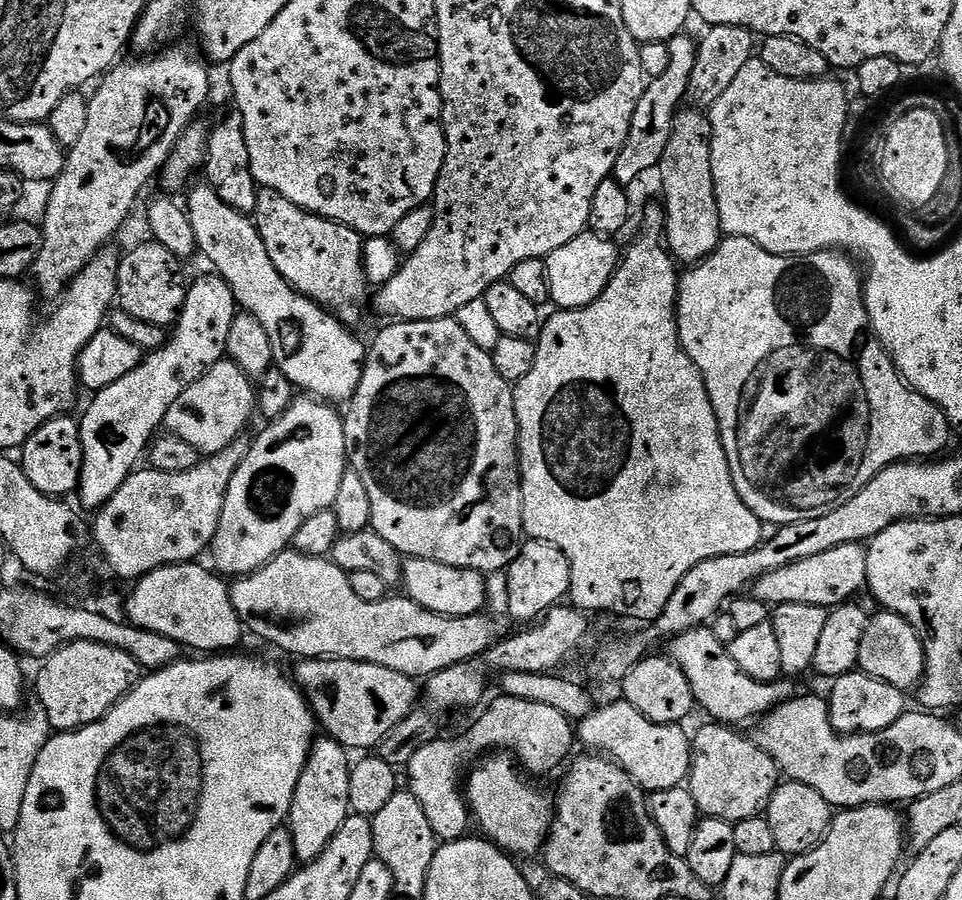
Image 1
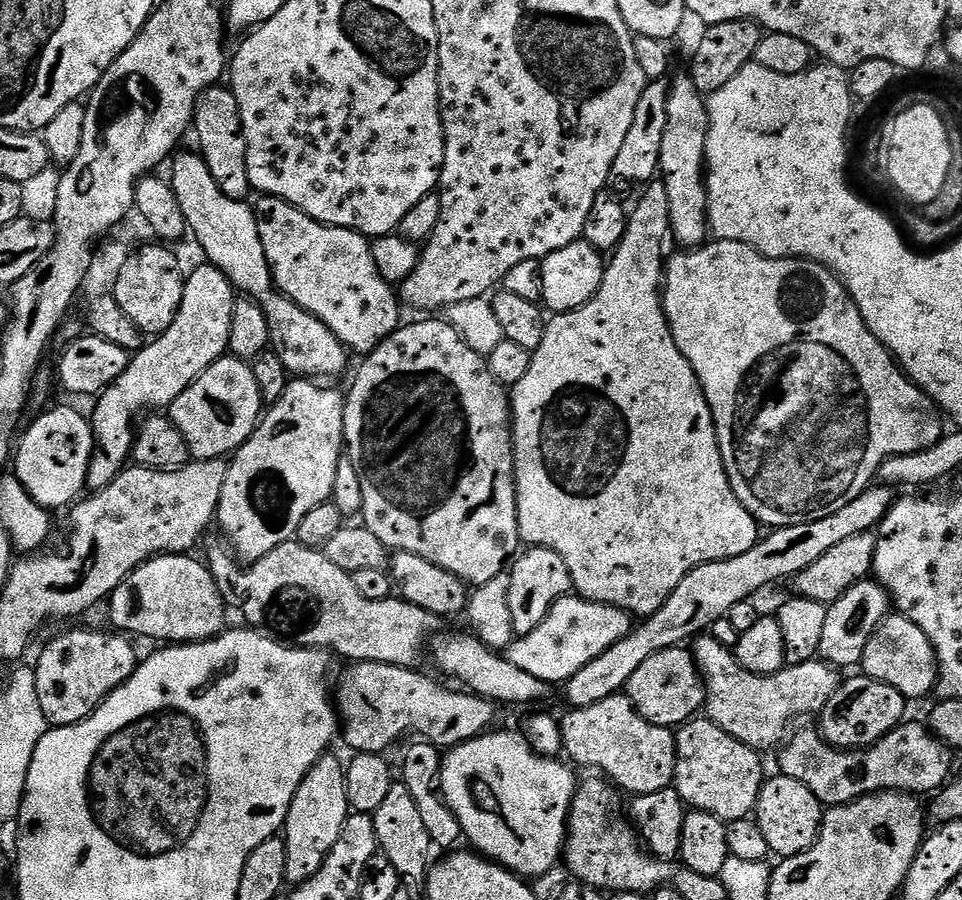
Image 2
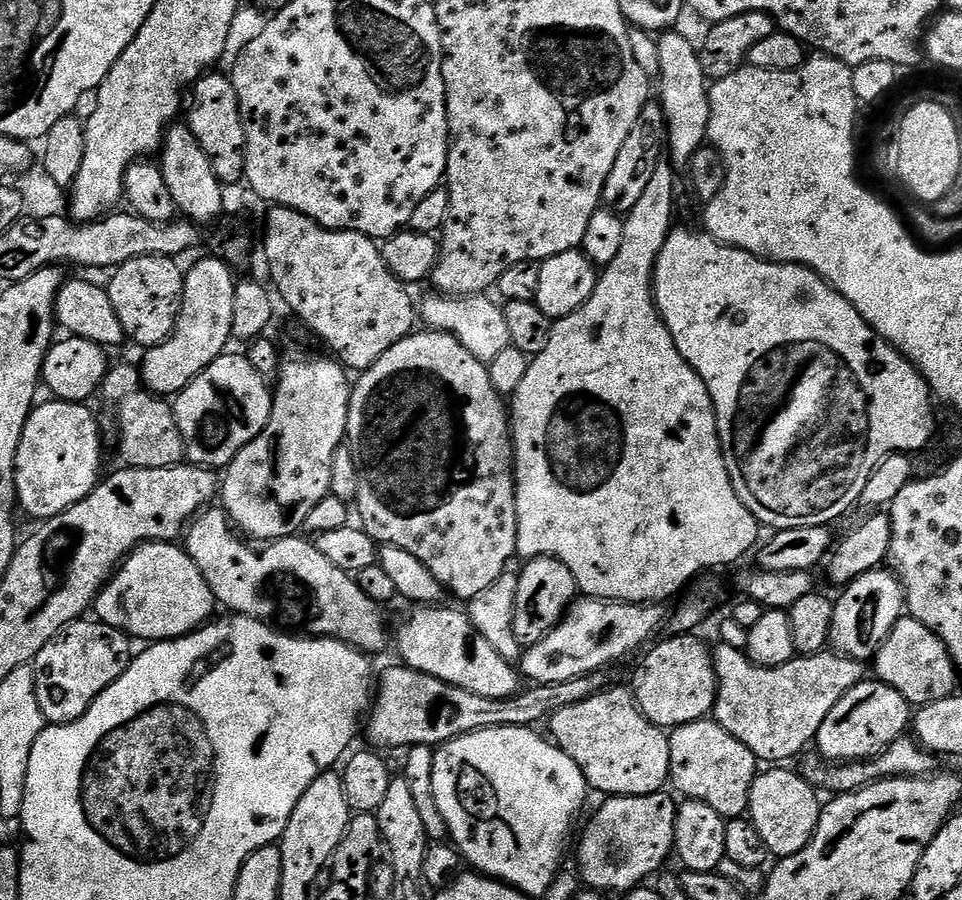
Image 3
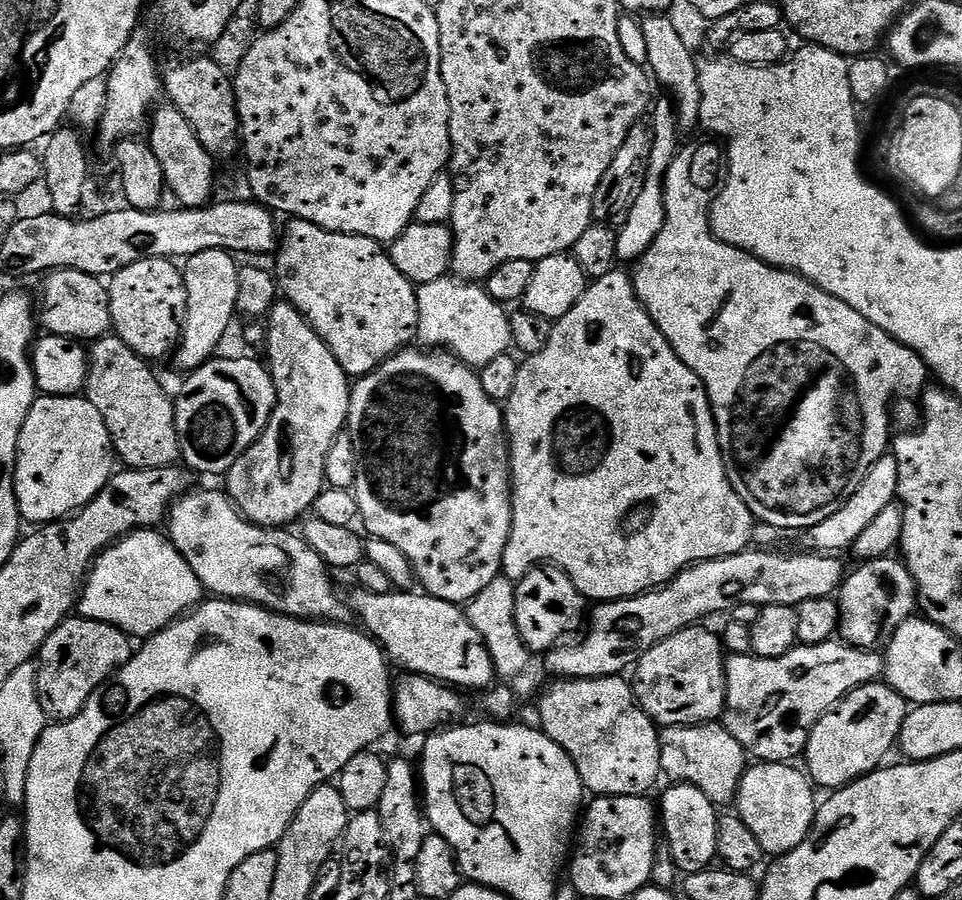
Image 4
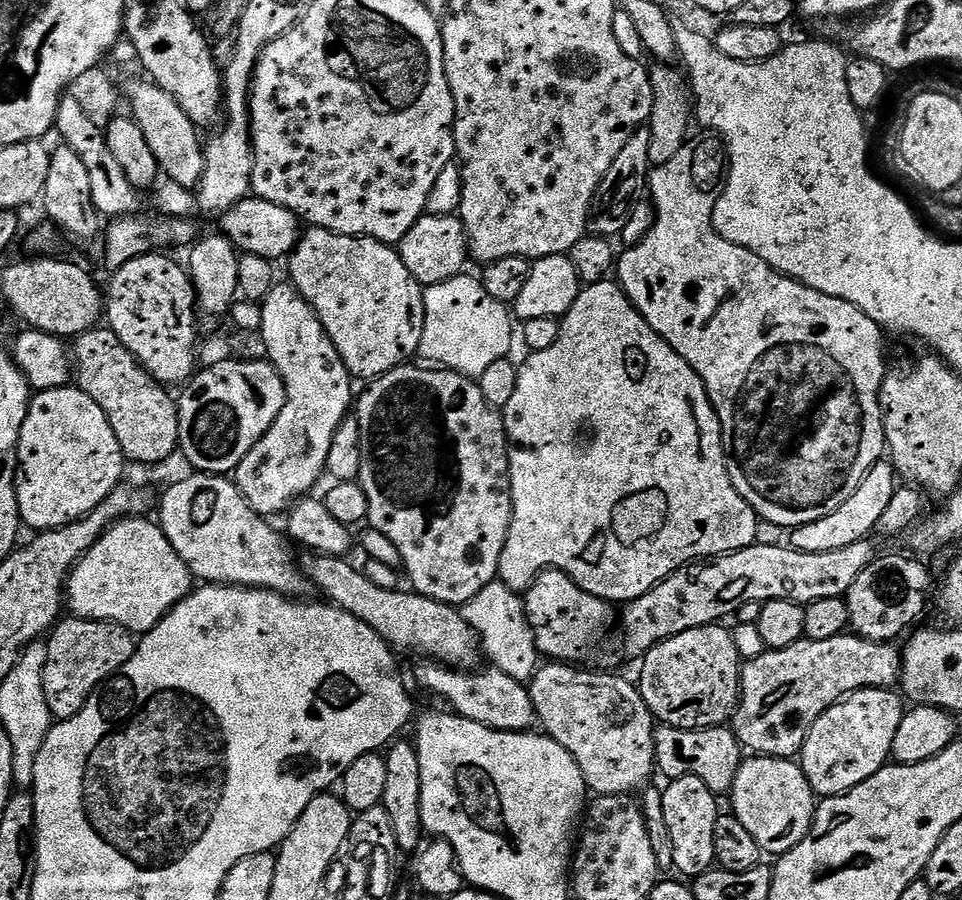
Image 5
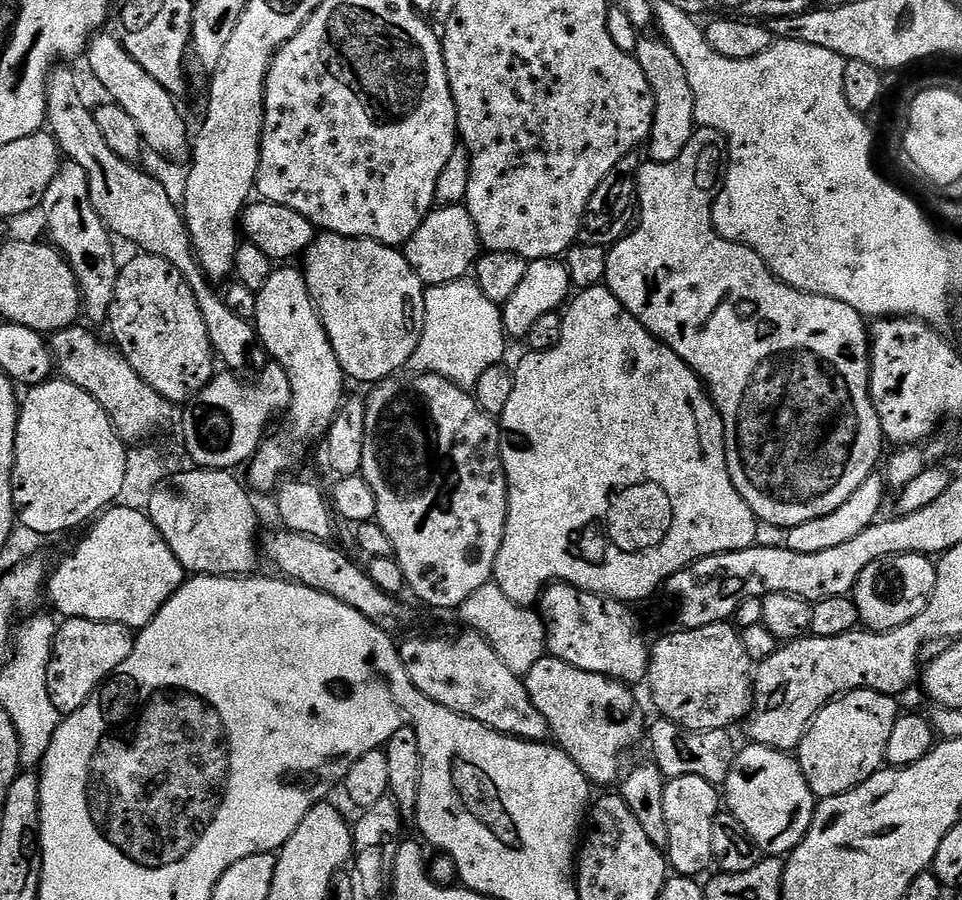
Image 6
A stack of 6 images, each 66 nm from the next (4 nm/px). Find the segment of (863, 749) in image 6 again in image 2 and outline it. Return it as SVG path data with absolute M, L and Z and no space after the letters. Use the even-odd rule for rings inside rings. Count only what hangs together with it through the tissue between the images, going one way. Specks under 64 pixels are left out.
M857 674L849 680L847 677L832 695L830 702L826 702L824 709L818 713L818 731L824 741L833 748L869 748L902 723L905 719L904 707L904 695L894 690L894 686L886 686L886 682L878 682L869 676Z

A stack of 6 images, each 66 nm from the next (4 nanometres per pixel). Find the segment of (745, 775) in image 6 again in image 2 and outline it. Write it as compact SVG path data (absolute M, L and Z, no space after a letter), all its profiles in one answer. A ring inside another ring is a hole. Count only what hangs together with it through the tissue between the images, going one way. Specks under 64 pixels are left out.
M776 774L773 780L772 777L765 779L754 818L758 826L762 826L762 835L766 837L769 853L776 858L787 858L802 854L811 844L816 843L822 823L822 805L810 789L802 786L802 782Z

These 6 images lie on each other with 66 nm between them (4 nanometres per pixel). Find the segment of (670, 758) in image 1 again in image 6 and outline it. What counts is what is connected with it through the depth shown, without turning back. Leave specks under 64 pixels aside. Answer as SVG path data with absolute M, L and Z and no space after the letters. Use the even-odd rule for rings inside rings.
M547 654L534 662L523 682L530 702L546 718L551 739L576 763L585 778L596 786L615 785L621 775L620 759L624 751L646 736L646 720L644 724L644 716L632 693L635 691L621 681L578 670Z

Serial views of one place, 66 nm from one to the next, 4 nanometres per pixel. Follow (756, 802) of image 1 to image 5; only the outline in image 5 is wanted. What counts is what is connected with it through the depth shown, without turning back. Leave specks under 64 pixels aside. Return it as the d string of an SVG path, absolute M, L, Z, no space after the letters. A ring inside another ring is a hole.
M731 727L695 728L682 730L681 728L655 729L656 739L656 768L669 781L677 780L683 776L702 778L706 786L717 794L728 794L732 791L732 783L740 769L742 759L742 745L732 733Z

